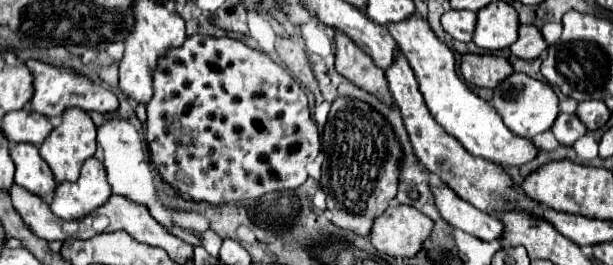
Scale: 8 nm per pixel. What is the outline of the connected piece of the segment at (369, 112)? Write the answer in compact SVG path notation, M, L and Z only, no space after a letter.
M338 98L328 114L322 150L326 158L322 162L320 186L328 196L334 226L358 236L368 236L374 218L380 216L396 196L400 142L390 124L374 108L364 102Z

